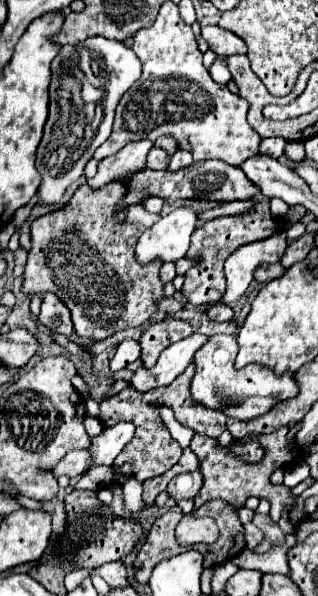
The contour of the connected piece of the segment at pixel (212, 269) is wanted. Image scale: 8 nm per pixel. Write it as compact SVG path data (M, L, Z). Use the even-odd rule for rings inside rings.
M256 200L252 212L248 214L238 214L238 216L222 216L214 218L194 230L194 238L190 238L190 248L188 248L188 258L200 258L200 262L186 272L186 282L182 288L182 294L192 306L200 304L216 304L222 300L224 290L226 290L226 276L224 276L224 262L226 258L240 246L256 240L266 240L274 232L280 232L282 220L274 218L270 214L268 202Z

